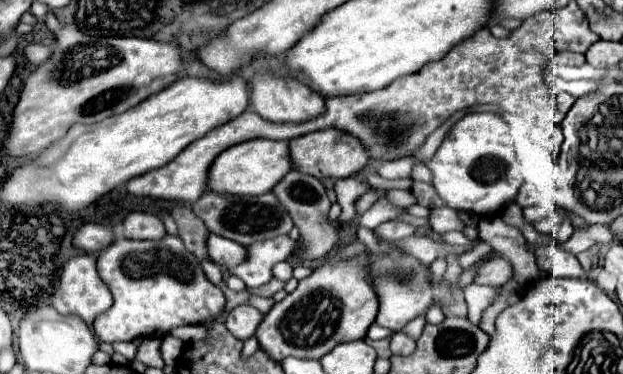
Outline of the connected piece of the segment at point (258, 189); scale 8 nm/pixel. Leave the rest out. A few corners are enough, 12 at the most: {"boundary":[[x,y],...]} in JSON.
{"boundary":[[287,140],[221,152],[207,192],[259,196],[291,170]]}

